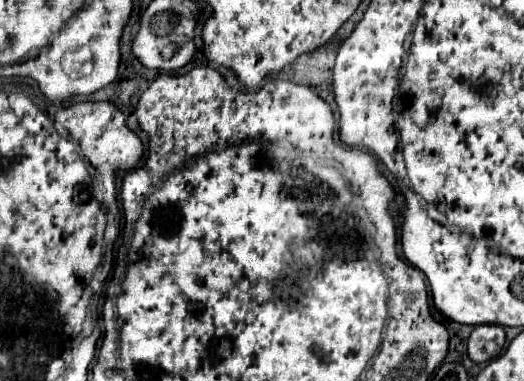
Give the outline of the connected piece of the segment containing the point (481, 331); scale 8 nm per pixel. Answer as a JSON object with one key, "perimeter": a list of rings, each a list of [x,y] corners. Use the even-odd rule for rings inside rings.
{"perimeter":[[[497,324],[477,326],[469,336],[469,358],[473,362],[487,362],[501,354],[505,346],[505,330]]]}

